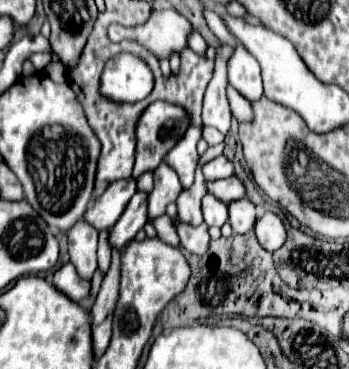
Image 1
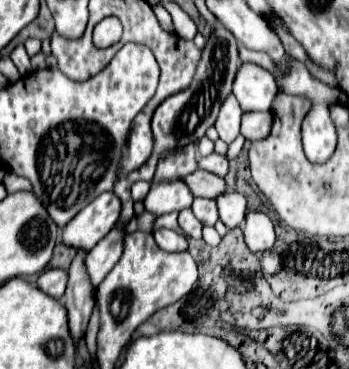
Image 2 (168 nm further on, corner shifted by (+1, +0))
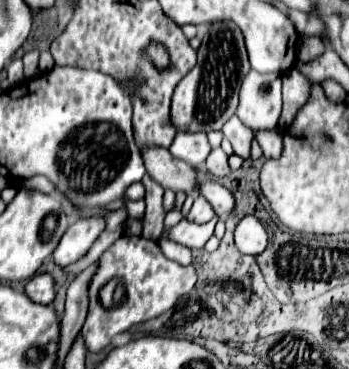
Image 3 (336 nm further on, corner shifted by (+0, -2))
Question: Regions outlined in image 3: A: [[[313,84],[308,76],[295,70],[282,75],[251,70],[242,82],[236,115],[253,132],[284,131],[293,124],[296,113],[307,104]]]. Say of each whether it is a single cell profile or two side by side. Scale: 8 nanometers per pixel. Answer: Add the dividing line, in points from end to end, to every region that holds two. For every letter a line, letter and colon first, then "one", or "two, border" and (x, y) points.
A: two, border (281, 75), (281, 111), (277, 120), (278, 128)

